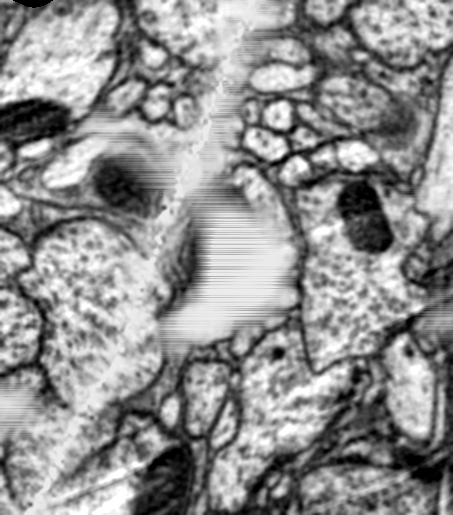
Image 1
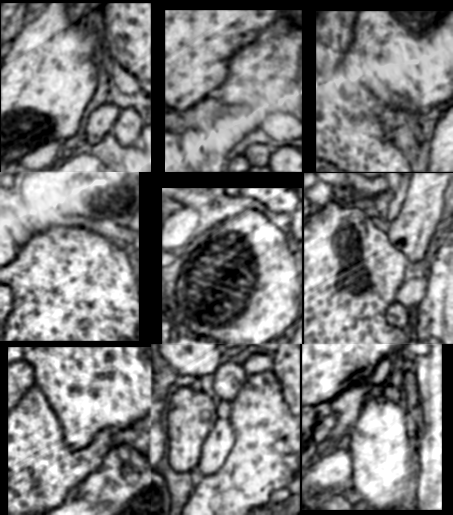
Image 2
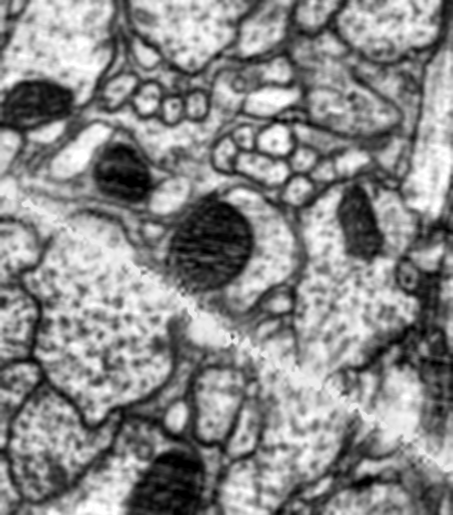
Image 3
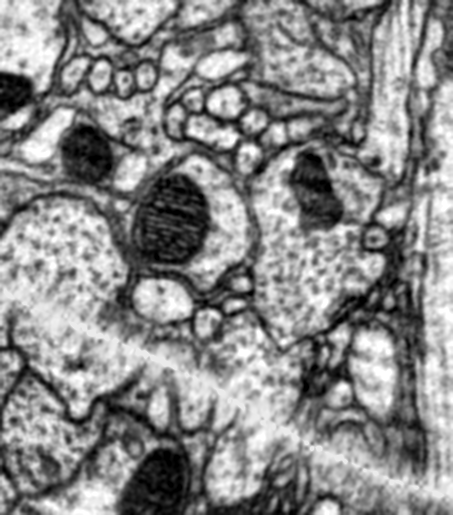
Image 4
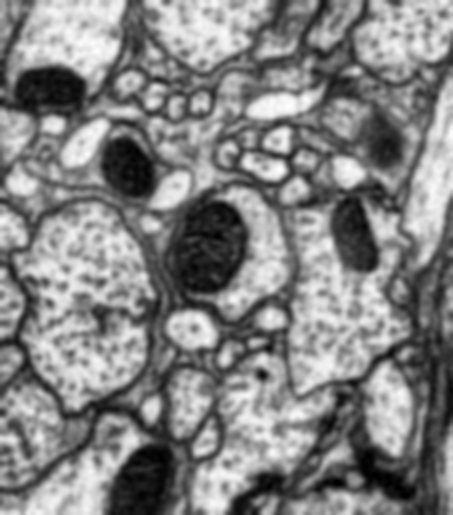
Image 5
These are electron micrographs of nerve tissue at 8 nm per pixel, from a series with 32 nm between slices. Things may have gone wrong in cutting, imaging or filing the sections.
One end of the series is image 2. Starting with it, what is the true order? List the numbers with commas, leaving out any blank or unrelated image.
2, 4, 3, 1, 5

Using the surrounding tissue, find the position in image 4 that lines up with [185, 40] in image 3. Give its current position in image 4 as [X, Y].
[130, 14]

